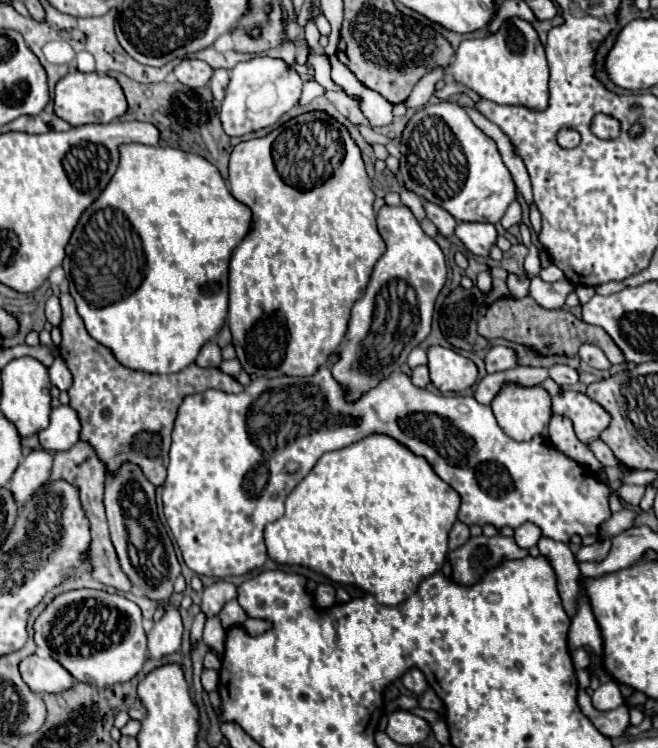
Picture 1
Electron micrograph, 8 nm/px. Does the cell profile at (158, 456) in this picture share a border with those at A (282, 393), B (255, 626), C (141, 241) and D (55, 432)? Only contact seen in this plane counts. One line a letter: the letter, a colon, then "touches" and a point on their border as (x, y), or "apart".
A: touches (175, 418)
B: apart
C: touches (111, 351)
D: touches (78, 418)

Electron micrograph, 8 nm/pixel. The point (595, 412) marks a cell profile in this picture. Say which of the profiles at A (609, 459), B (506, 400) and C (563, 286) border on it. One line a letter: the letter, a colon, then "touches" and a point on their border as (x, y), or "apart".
A: touches (593, 441)
B: touches (549, 397)
C: apart

